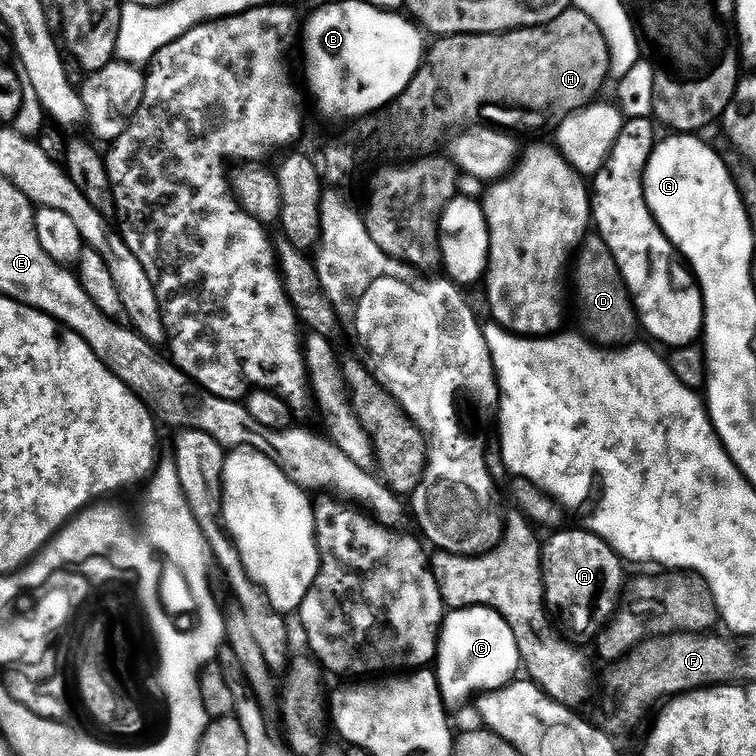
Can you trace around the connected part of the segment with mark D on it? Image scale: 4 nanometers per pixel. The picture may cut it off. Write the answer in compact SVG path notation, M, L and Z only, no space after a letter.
M599 234L585 235L575 253L570 280L576 283L576 312L584 327L583 335L600 346L627 345L635 337L632 335L636 328L638 332L638 317L622 274L614 262L614 254L610 254L610 246L606 246Z

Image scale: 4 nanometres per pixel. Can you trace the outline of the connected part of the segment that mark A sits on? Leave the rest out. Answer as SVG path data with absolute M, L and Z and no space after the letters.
M580 526L570 529L569 532L564 531L553 531L549 535L552 537L548 541L545 539L542 544L544 603L551 619L557 625L560 623L573 636L568 635L573 641L584 640L587 636L589 638L595 637L615 613L620 602L620 594L624 591L626 583L623 568L625 565L613 548L602 538L595 536L593 532L589 532Z

